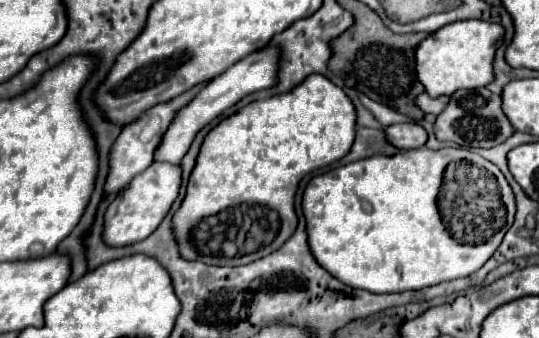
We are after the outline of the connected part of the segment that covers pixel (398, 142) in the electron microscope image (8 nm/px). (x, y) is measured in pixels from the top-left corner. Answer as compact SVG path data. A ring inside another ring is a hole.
M410 121L410 123L396 123L384 127L386 141L392 143L398 149L416 149L426 143L426 131L422 125Z

